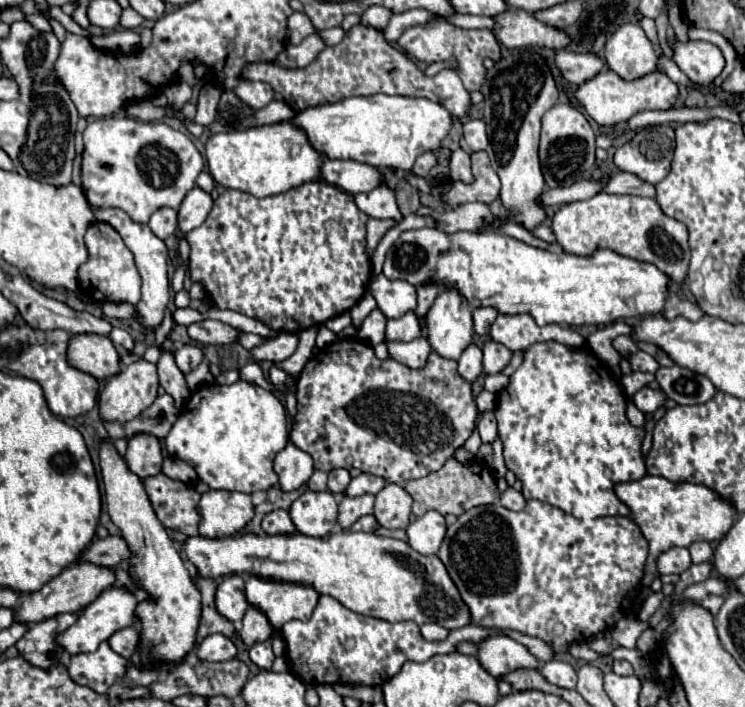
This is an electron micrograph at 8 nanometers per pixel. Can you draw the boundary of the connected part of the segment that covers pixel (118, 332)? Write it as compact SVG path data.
M115 329L115 331L113 331L113 335L109 335L109 339L113 341L113 345L117 347L117 351L119 351L121 355L131 353L131 351L133 351L133 347L135 347L135 343L133 343L131 335L129 335L127 331L123 331L123 329Z

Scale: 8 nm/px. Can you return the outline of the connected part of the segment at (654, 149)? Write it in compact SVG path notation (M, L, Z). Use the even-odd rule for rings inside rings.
M669 125L647 127L635 133L635 137L615 151L617 169L639 177L645 183L659 183L669 173L673 159L673 129Z

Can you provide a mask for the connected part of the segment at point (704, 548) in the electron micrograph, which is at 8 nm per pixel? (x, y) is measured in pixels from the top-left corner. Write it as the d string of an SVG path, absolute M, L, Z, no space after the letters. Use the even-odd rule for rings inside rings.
M697 541L697 543L693 543L693 545L689 547L689 551L691 551L693 563L711 561L711 557L713 557L713 549L711 549L711 545L709 545L707 541Z

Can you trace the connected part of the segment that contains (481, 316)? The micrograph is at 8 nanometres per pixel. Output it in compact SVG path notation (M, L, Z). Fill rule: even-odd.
M479 307L473 309L473 325L475 325L475 333L477 335L487 335L489 327L493 323L493 319L497 317L497 311L493 311L491 307Z

